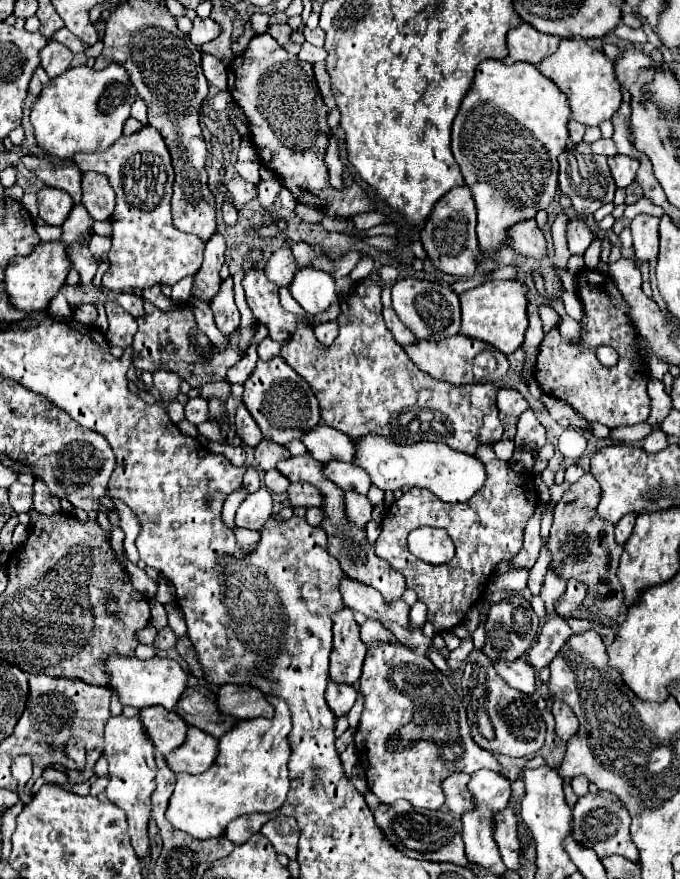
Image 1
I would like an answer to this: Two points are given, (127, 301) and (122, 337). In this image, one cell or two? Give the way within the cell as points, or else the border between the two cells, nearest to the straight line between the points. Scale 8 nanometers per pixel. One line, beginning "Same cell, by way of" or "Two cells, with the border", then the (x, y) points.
Two cells, with the border (116, 301), (118, 302), (118, 305), (120, 305), (120, 307), (124, 309), (124, 311), (127, 311), (130, 315), (132, 315), (132, 317), (136, 318)

